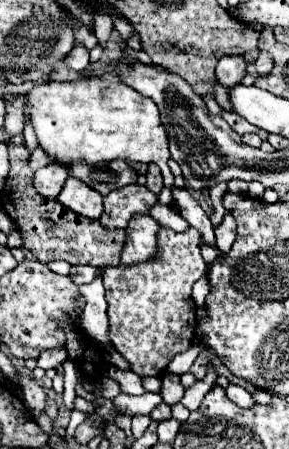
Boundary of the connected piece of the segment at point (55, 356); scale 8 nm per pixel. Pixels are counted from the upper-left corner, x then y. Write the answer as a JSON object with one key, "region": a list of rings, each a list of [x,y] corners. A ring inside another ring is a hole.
{"region":[[[48,350],[48,352],[40,354],[38,366],[44,368],[44,370],[48,370],[48,368],[60,368],[66,358],[68,358],[66,350]]]}

